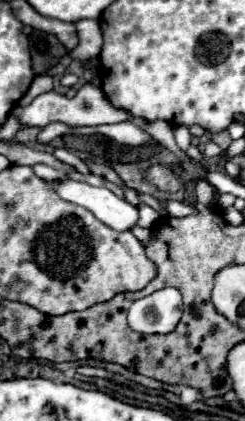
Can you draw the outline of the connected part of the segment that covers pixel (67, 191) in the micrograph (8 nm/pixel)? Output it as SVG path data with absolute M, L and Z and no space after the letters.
M68 176L54 180L52 188L62 196L62 200L88 208L98 220L114 230L130 230L138 222L138 210L108 188L94 188Z

